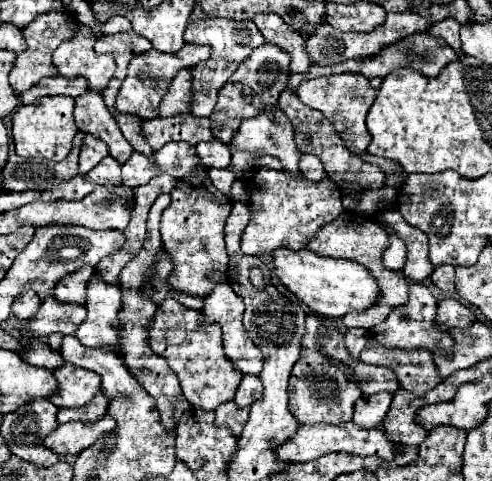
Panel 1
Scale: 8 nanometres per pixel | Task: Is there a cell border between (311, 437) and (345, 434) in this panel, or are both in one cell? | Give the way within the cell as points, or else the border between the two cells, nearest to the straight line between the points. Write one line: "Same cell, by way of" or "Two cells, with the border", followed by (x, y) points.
Same cell, by way of (328, 433)

